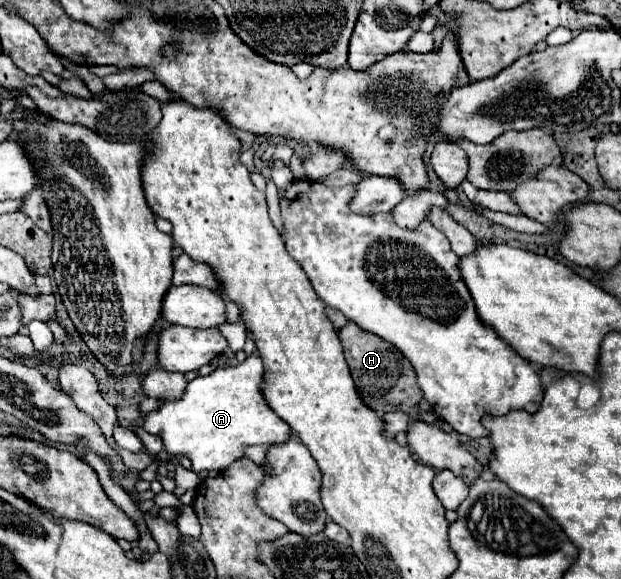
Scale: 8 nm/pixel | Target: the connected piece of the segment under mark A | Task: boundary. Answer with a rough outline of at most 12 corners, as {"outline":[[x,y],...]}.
{"outline":[[256,353],[188,383],[144,429],[196,473],[286,443]]}

